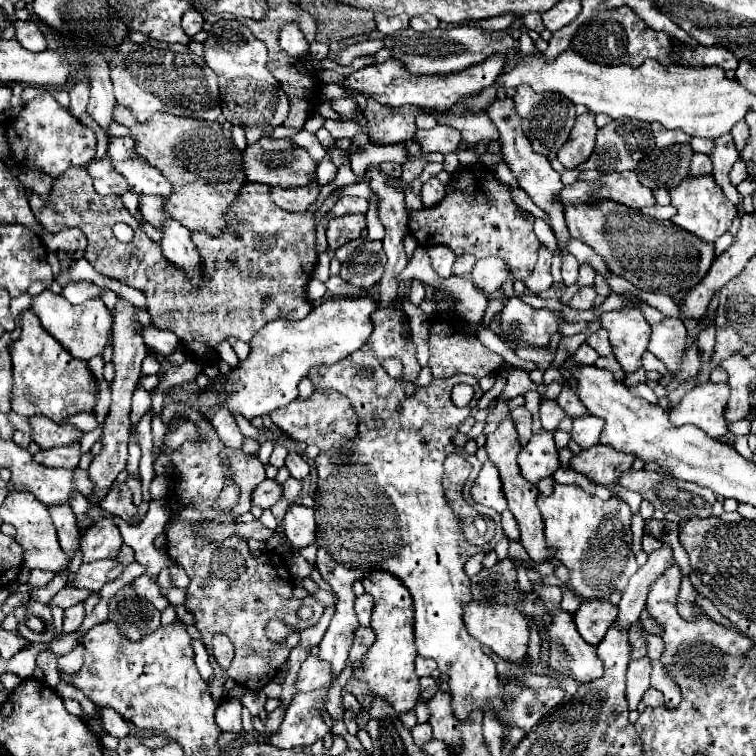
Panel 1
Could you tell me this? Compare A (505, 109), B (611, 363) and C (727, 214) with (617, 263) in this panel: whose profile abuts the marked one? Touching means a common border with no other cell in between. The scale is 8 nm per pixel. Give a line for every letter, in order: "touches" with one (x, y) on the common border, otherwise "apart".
A: touches (566, 223)
B: apart
C: touches (690, 232)

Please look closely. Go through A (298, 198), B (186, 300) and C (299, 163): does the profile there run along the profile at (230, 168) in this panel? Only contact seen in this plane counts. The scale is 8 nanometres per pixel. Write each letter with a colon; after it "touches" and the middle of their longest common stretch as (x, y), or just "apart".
A: apart
B: touches (223, 216)
C: touches (242, 166)

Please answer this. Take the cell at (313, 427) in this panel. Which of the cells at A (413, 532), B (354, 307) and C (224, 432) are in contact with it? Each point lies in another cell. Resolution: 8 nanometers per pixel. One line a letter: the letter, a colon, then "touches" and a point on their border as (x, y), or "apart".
A: touches (334, 390)
B: touches (283, 406)
C: apart

